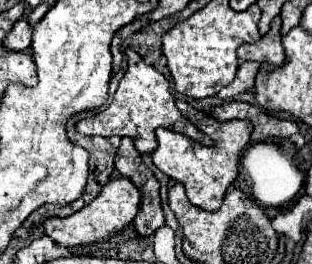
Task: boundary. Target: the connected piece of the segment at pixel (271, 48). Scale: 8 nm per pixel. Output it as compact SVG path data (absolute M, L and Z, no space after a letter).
M280 16L272 20L270 32L264 34L254 44L242 44L238 48L240 60L256 60L256 62L268 62L280 66L284 62L284 48L280 42Z

